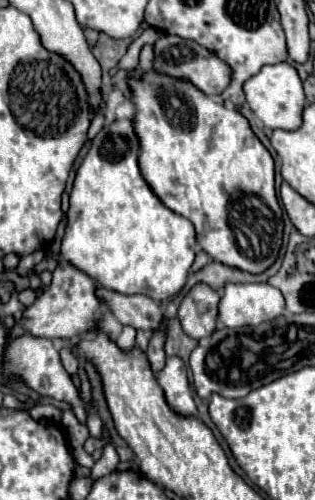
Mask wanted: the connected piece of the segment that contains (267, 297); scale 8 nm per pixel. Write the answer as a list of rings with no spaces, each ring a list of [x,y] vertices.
[[[225,283],[219,301],[219,323],[225,327],[259,325],[279,317],[285,299],[269,283]]]

